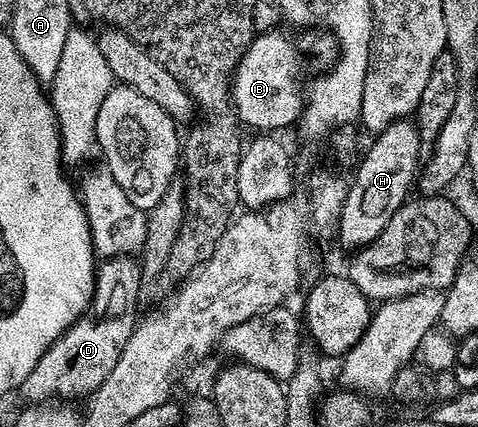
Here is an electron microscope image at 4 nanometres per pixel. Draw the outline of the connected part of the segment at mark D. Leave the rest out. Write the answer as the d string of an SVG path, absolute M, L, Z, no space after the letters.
M122 256L104 259L98 265L93 280L93 301L89 303L84 314L76 318L68 330L53 341L51 348L47 348L47 352L43 352L43 356L39 356L39 364L35 364L31 376L27 376L27 380L23 380L23 384L17 387L16 397L21 397L22 403L25 404L48 404L57 399L75 400L73 398L79 394L92 395L93 391L99 388L99 384L103 384L103 380L107 380L107 376L111 376L111 368L115 368L115 364L119 364L119 356L123 352L127 340L131 340L133 327L139 321L137 297L141 294L141 288L143 288L141 268L136 257Z

